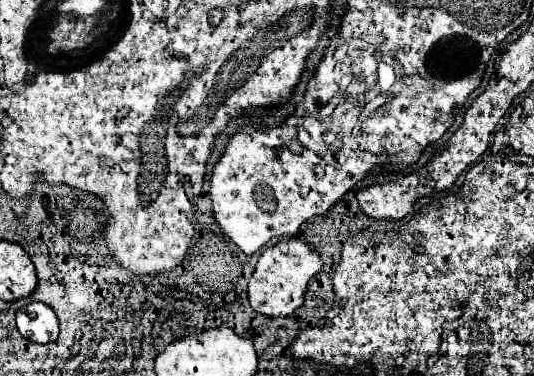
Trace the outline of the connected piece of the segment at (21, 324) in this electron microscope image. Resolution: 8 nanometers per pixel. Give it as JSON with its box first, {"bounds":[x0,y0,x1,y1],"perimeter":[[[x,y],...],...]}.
{"bounds":[17,302,59,344],"perimeter":[[[31,302],[29,306],[21,308],[17,312],[17,328],[23,338],[37,344],[55,342],[59,336],[57,316],[53,308],[43,302]]]}

